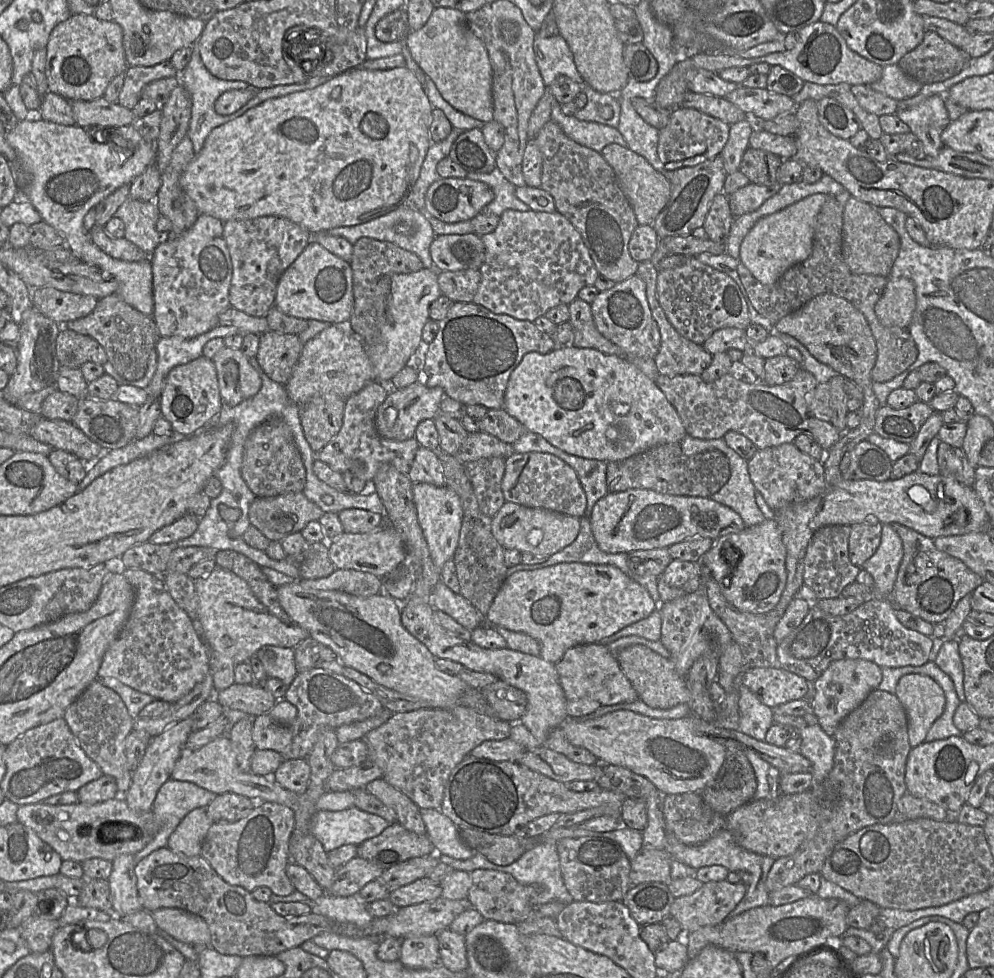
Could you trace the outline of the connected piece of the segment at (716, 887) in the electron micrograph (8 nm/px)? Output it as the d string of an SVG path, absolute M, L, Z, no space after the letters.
M727 880L708 882L691 895L675 898L670 916L681 925L684 933L691 933L706 926L715 926L744 898L747 887Z

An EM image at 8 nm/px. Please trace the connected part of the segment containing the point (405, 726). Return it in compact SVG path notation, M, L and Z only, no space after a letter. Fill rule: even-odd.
M457 705L452 709L430 708L392 714L387 722L362 739L368 748L368 760L383 771L387 783L408 796L420 810L440 810L452 770L483 742L508 739L511 725L495 716Z

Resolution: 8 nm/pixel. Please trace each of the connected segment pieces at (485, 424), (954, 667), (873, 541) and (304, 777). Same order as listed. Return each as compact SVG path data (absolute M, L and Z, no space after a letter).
M504 408L488 410L480 420L480 430L508 444L513 444L526 431Z
M944 640L934 663L952 680L960 702L966 702L963 688L963 665L959 654L959 640Z
M866 521L851 525L848 542L848 554L851 563L861 567L876 552L883 524L876 521Z
M283 759L270 776L283 788L302 794L306 791L311 768L306 759Z

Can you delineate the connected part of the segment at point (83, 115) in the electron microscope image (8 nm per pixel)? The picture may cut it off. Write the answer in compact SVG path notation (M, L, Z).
M104 96L94 100L70 101L76 124L86 129L96 125L121 127L136 120L135 112L117 103L109 102Z

